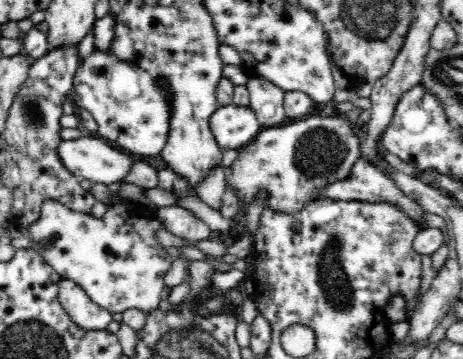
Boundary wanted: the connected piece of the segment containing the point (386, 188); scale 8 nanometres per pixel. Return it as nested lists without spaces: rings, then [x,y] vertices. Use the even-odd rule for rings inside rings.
[[[362,154],[358,156],[347,178],[327,185],[317,193],[317,199],[326,198],[394,202],[394,205],[400,205],[402,211],[412,217],[412,221],[416,223],[418,228],[422,214],[425,213],[420,204],[405,196],[400,188],[390,178],[387,178],[376,165],[364,161]]]

